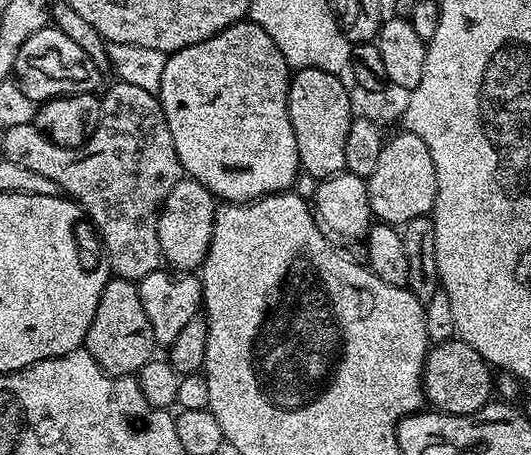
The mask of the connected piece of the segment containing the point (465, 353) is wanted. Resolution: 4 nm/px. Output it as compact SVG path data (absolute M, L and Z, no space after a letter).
M455 337L447 342L437 342L429 349L424 362L424 397L433 411L441 414L473 414L489 405L493 394L493 367L488 365L485 358L478 356L470 344Z

